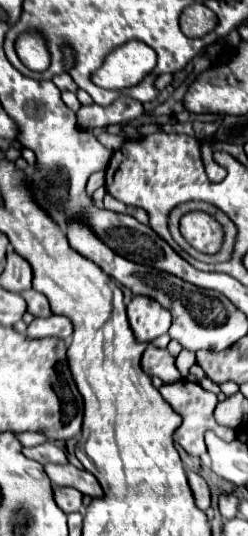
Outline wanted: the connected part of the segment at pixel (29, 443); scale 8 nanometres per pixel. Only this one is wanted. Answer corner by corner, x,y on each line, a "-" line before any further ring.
20,433
16,437
22,443
22,447
34,447
34,445
40,445
46,441
46,437
42,433

